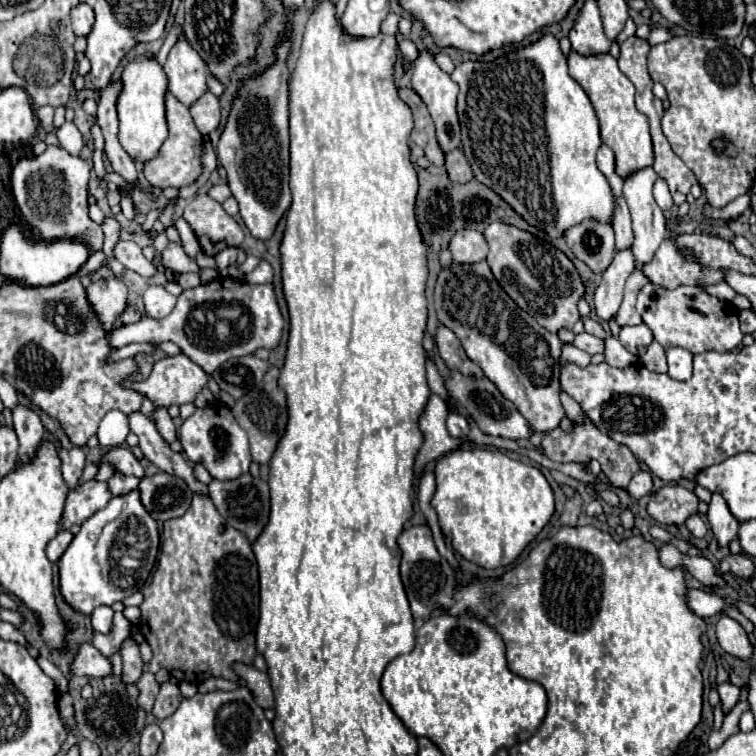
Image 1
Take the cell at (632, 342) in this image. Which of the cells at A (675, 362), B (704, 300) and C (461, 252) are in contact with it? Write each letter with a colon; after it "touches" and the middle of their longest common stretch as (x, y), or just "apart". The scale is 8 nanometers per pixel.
A: apart
B: touches (649, 329)
C: apart

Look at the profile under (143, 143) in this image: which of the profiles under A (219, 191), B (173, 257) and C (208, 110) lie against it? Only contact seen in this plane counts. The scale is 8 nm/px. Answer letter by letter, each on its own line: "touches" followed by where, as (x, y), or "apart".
A: apart
B: apart
C: apart

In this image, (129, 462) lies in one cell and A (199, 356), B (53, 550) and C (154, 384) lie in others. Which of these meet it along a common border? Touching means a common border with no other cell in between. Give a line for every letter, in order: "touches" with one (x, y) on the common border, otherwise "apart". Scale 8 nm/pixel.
A: apart
B: apart
C: apart

